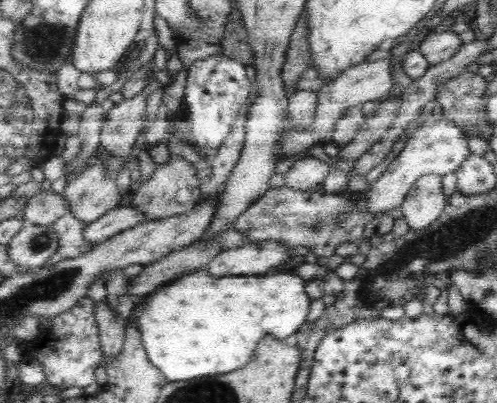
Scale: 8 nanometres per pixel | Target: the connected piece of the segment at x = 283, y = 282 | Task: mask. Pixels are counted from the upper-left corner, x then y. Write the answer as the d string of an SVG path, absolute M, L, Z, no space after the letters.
M200 269L194 272L178 277L178 279L160 285L156 289L148 292L145 296L137 297L142 299L142 305L139 308L132 307L134 322L137 323L138 334L141 335L141 345L148 353L147 358L151 365L154 365L164 373L166 381L182 381L182 379L192 379L192 377L200 377L200 375L216 375L216 373L226 373L226 371L234 371L238 367L242 367L242 363L250 361L250 355L254 353L256 345L260 343L262 335L266 335L266 331L278 331L278 335L282 335L282 339L288 338L288 335L296 333L306 323L306 315L308 315L308 306L312 301L308 298L305 290L305 279L298 274L290 273L274 273L274 275L264 275L264 277L254 277L254 275L243 276L213 276L207 271Z

